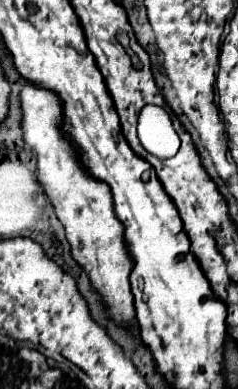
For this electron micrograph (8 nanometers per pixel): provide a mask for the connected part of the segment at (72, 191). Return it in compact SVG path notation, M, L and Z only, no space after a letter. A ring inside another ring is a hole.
M19 77L19 83L23 139L37 155L39 185L53 203L55 213L67 231L73 259L87 271L91 285L109 305L115 323L133 327L135 333L135 305L129 287L131 261L127 261L127 253L123 253L123 225L119 225L119 219L113 213L109 185L85 173L77 147L63 131L63 103L59 95L55 95L55 91L41 89L39 85L31 85L25 77Z

